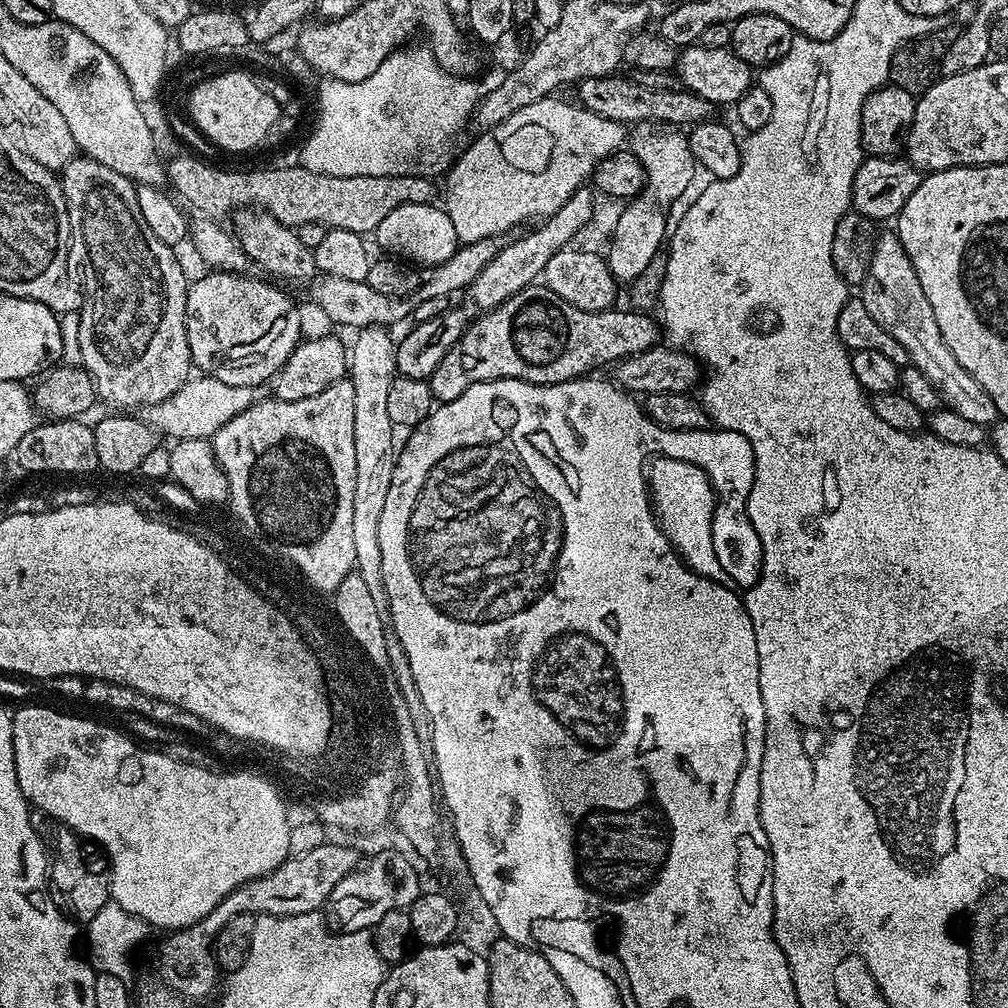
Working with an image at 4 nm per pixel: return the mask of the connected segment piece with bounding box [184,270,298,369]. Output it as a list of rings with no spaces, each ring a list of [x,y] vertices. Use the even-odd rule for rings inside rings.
[[[239,272],[207,273],[209,276],[200,276],[191,281],[186,298],[186,338],[190,346],[193,365],[197,369],[202,366],[212,350],[222,350],[220,358],[236,354],[240,348],[240,340],[254,340],[258,338],[278,316],[290,312],[290,306],[298,306],[291,295],[287,295],[280,288],[275,288],[267,279],[255,280],[252,274]]]

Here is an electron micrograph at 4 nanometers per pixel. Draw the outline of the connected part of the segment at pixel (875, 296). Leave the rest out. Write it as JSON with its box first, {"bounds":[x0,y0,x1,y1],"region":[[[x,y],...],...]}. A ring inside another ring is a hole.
{"bounds":[862,231,998,426],"region":[[[881,231],[877,235],[876,249],[868,267],[867,283],[863,285],[862,291],[866,310],[870,310],[870,318],[874,318],[878,326],[894,334],[894,338],[898,338],[902,346],[906,346],[911,367],[922,370],[922,374],[930,378],[943,407],[954,414],[962,414],[962,418],[970,422],[985,426],[996,423],[998,413],[990,394],[986,394],[986,390],[982,390],[982,386],[978,386],[978,382],[974,382],[974,378],[966,374],[965,368],[958,363],[958,358],[950,354],[950,346],[946,346],[930,302],[918,282],[918,274],[895,231]]]}

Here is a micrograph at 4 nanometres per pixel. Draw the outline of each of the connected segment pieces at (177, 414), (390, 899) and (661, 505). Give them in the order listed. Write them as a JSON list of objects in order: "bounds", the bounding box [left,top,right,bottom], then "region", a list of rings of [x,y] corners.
[{"bounds":[146,374,262,441],"region":[[[200,374],[197,377],[197,380],[196,377],[189,378],[177,392],[170,394],[170,398],[152,404],[146,410],[148,423],[165,437],[172,436],[173,441],[190,438],[207,440],[215,436],[219,428],[230,422],[230,418],[238,418],[242,410],[250,410],[250,406],[254,406],[262,396],[262,392],[251,388],[253,385],[248,382],[216,380],[220,378],[212,374]]]},{"bounds":[322,852,422,932],"region":[[[380,852],[351,872],[330,890],[322,909],[326,923],[334,932],[368,932],[390,910],[408,910],[422,893],[416,868],[400,852]]]},{"bounds":[646,459,728,584],"region":[[[653,459],[647,465],[646,479],[656,520],[685,566],[699,576],[705,576],[719,584],[728,584],[726,571],[722,570],[721,563],[714,554],[711,518],[714,516],[716,496],[706,473],[696,472],[696,468],[688,468],[688,464],[676,464],[676,460]]]}]

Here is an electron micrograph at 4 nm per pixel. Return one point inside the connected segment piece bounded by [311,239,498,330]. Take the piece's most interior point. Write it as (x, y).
(356, 305)

